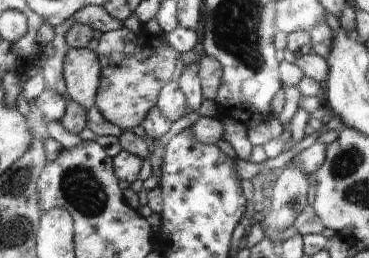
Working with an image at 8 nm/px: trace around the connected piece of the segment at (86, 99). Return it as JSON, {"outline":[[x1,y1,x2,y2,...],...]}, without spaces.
{"outline":[[69,48,65,59,66,89,72,101,86,111,96,105,101,85,101,62,89,48]]}

